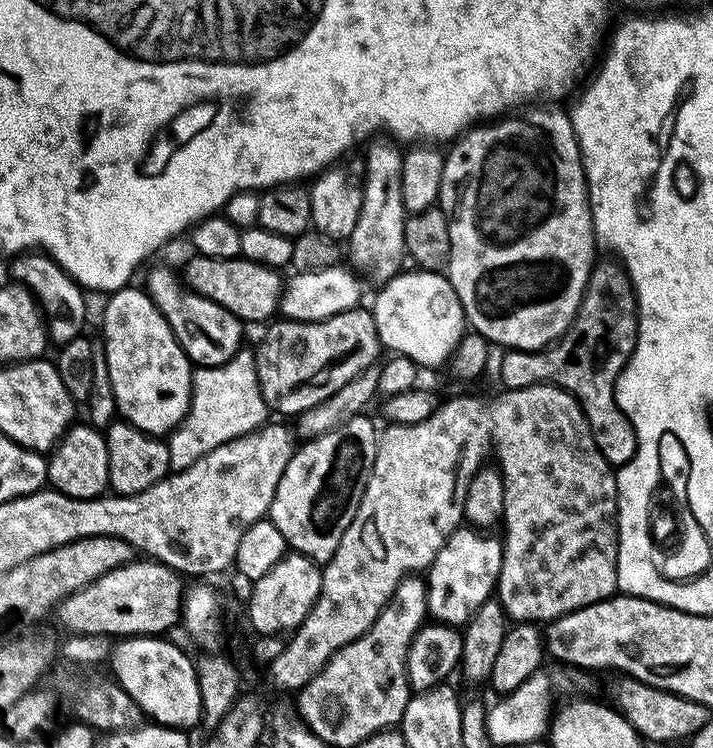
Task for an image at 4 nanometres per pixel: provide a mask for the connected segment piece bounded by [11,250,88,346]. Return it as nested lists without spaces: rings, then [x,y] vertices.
[[[29,250],[13,255],[11,279],[24,284],[36,295],[36,301],[44,309],[44,319],[48,326],[48,339],[59,346],[70,342],[85,331],[84,319],[88,308],[84,305],[85,289],[73,280],[72,275],[57,260],[40,250]]]

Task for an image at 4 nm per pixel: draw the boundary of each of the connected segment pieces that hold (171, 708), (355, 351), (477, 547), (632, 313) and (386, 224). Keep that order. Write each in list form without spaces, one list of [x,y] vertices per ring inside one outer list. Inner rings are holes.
[[[159,635],[130,636],[112,649],[110,665],[114,680],[140,707],[145,717],[166,728],[192,730],[201,723],[202,694],[196,676],[196,664],[182,649]]]
[[[364,306],[314,322],[280,318],[272,326],[261,338],[260,345],[254,348],[258,386],[269,409],[273,413],[285,412],[289,418],[318,406],[318,402],[330,398],[334,390],[342,390],[346,382],[381,359],[378,330],[371,311]]]
[[[461,526],[438,550],[438,558],[426,570],[428,581],[428,614],[433,621],[463,626],[482,606],[493,599],[500,582],[504,545],[492,534],[485,534],[471,526]]]
[[[597,263],[576,319],[555,344],[539,352],[508,350],[500,360],[500,380],[505,389],[531,384],[556,384],[566,389],[584,411],[598,450],[613,466],[629,464],[636,453],[636,425],[616,405],[616,379],[636,348],[636,293],[624,265]]]
[[[381,138],[373,139],[371,143],[367,145],[367,148],[369,147],[368,153],[365,154],[364,165],[362,165],[362,171],[364,174],[364,189],[362,190],[362,210],[358,210],[358,226],[354,226],[354,234],[352,236],[349,236],[346,241],[346,256],[347,259],[348,256],[350,259],[352,259],[352,261],[350,261],[350,264],[353,269],[359,270],[361,273],[372,272],[373,278],[378,282],[377,285],[383,286],[387,284],[393,276],[397,275],[397,273],[401,271],[402,265],[400,265],[400,263],[405,263],[406,260],[406,253],[404,251],[404,221],[406,219],[406,213],[404,211],[404,207],[402,206],[402,162],[404,161],[404,157],[402,155],[401,149],[396,149],[399,147],[397,147],[397,145],[393,143],[391,139],[380,139]]]

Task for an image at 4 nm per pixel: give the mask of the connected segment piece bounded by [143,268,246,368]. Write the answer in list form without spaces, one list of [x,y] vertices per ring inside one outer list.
[[[152,268],[144,284],[149,298],[156,303],[156,309],[166,318],[174,338],[196,368],[222,366],[242,351],[240,343],[244,340],[245,321],[218,306],[218,302],[210,302],[210,298],[191,292],[177,269],[175,272],[172,268]]]

